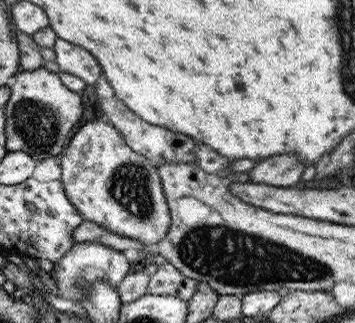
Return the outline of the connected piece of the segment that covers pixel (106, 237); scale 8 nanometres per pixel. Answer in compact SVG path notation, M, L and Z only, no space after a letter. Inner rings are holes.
M84 220L73 230L73 239L75 242L94 242L101 243L115 250L127 250L127 248L134 248L135 250L145 250L141 241L115 234L101 225Z

